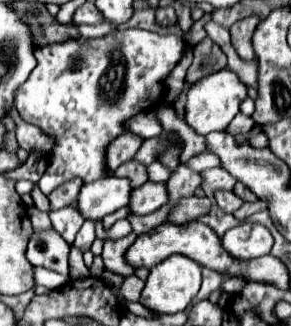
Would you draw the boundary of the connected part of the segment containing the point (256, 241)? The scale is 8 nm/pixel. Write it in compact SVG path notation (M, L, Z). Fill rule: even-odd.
M250 221L236 225L234 229L230 229L230 233L226 233L226 237L222 237L224 249L240 261L250 261L268 255L272 243L274 239L270 231L264 225L250 223Z

